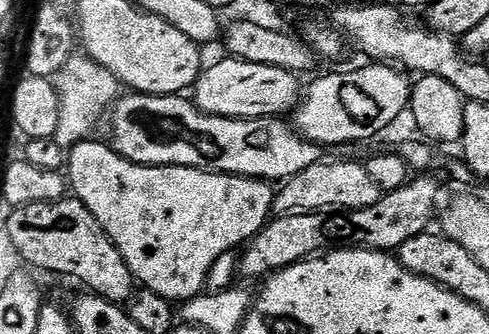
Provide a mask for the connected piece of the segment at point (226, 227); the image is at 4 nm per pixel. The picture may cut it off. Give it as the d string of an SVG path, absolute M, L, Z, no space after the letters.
M86 140L75 144L67 154L67 182L71 187L72 193L78 202L88 208L91 216L95 216L95 220L105 230L105 235L117 246L117 251L123 256L123 260L128 264L129 271L133 273L134 279L144 289L153 290L159 296L172 300L177 304L184 304L189 299L194 298L196 294L205 290L205 281L211 272L211 264L215 264L215 260L219 260L219 256L236 251L238 248L244 247L254 236L265 227L265 223L270 221L271 215L274 213L273 199L275 190L270 183L259 178L238 178L235 174L214 174L212 170L196 170L195 168L187 168L186 166L140 166L134 162L128 162L126 158L122 158L112 145L105 146L98 140Z

